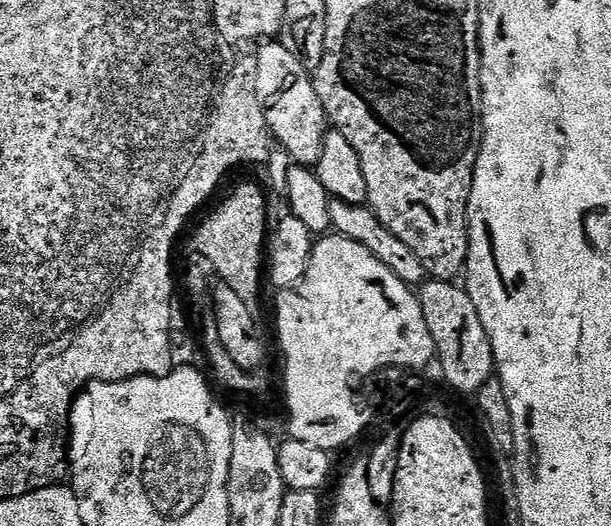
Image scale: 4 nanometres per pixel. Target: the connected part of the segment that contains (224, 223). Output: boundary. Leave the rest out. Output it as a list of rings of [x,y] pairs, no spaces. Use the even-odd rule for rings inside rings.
[[[242,182],[206,219],[194,234],[193,249],[209,259],[216,275],[240,296],[250,311],[257,311],[258,289],[264,286],[264,251],[268,246],[267,191],[254,182]]]

